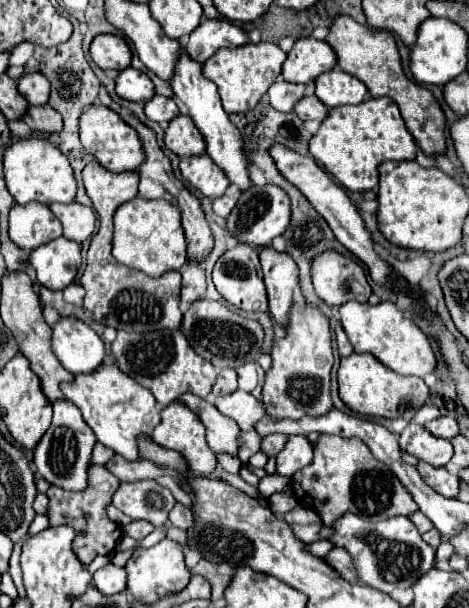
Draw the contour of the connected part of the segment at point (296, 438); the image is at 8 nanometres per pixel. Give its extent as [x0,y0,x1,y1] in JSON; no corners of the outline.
[276,435,312,477]

